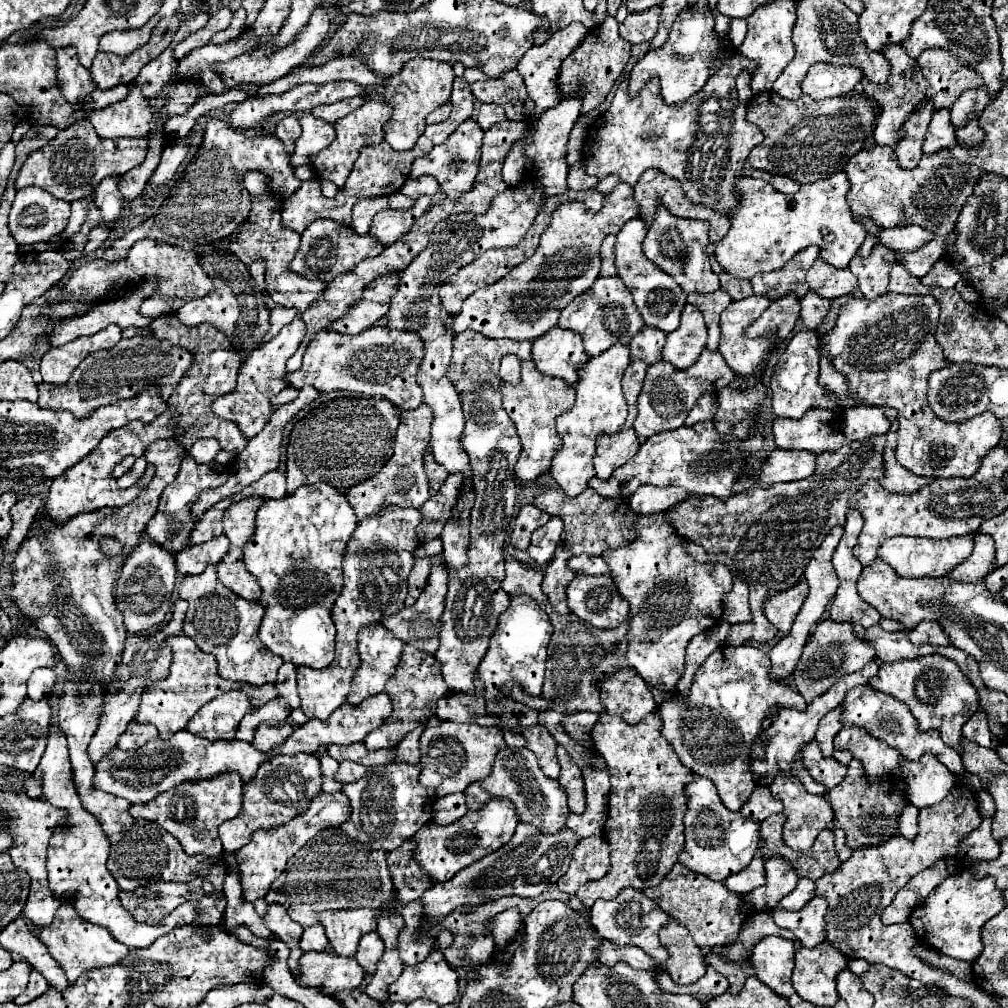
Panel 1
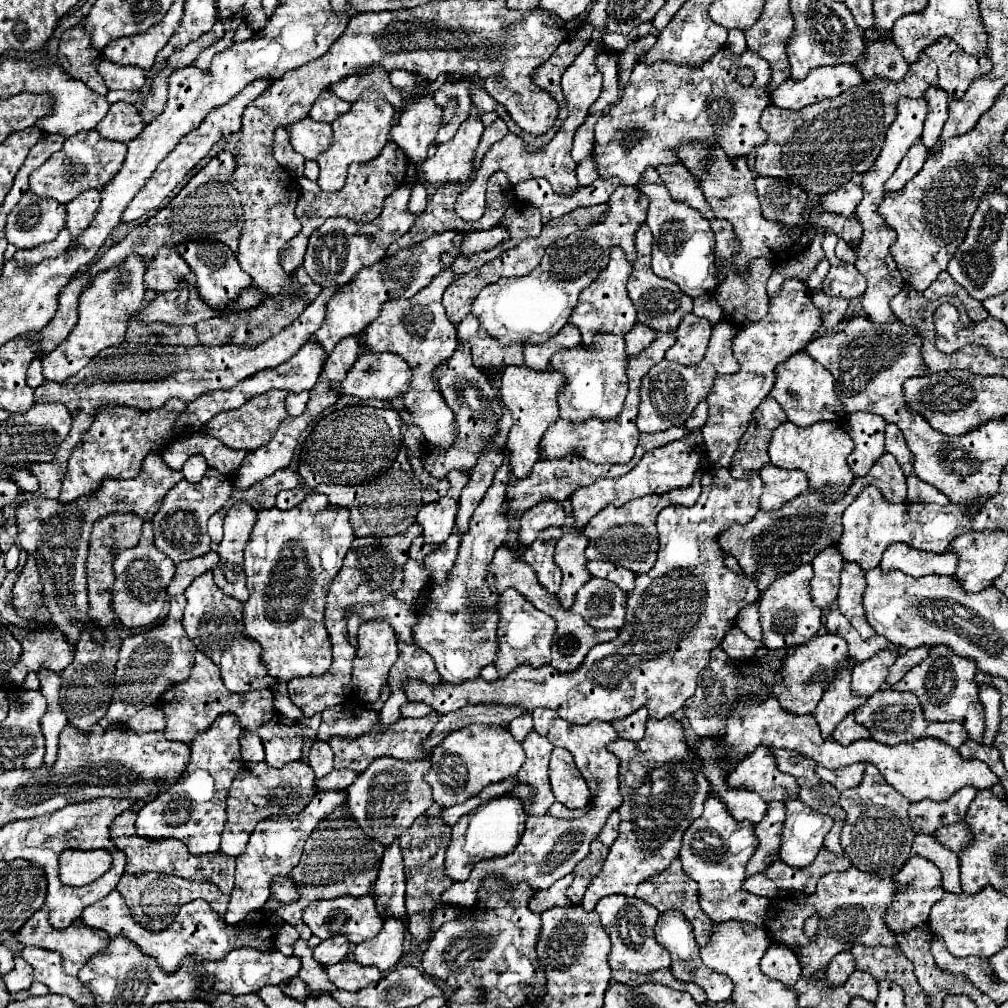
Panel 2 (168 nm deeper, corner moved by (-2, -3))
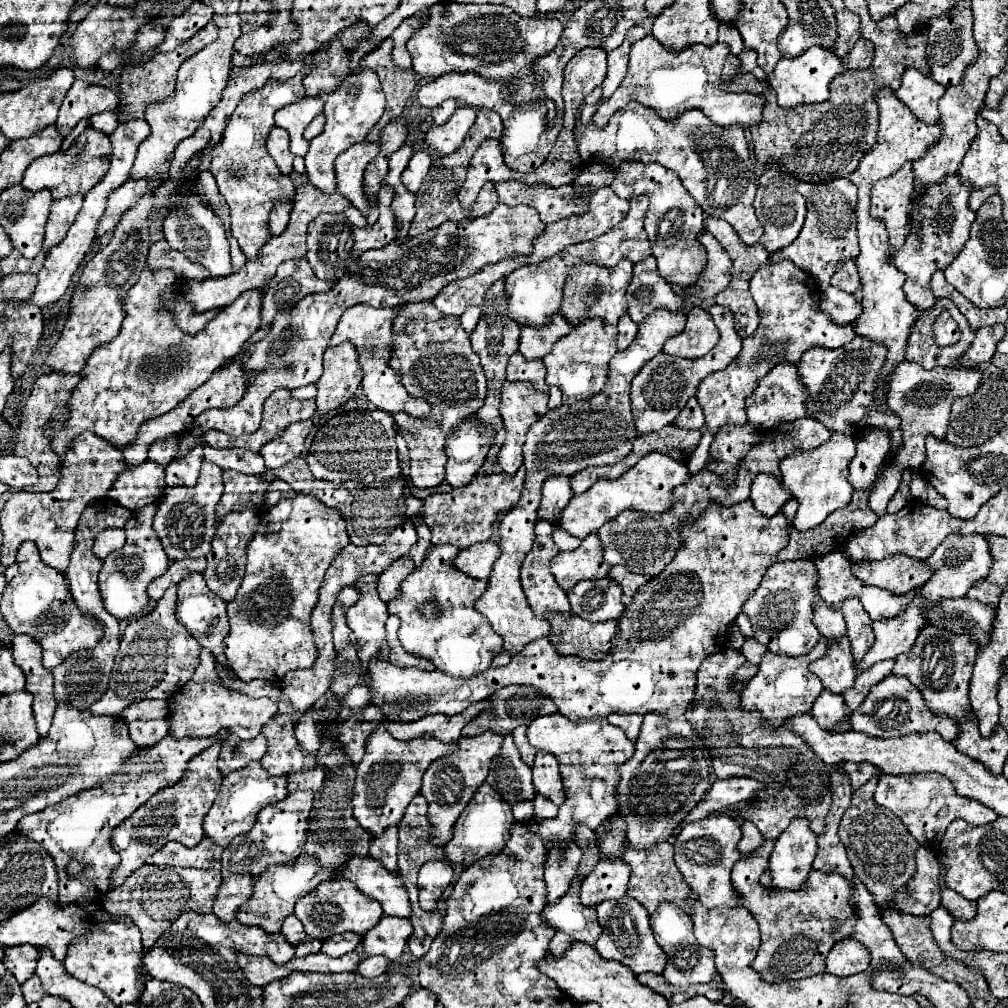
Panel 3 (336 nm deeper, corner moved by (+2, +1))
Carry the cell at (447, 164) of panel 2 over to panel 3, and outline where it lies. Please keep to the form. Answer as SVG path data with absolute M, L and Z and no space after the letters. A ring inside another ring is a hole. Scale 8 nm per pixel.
M459 108L447 120L445 126L431 126L425 132L425 146L429 148L429 152L435 152L437 156L457 152L463 146L465 136L473 126L473 122L475 122L475 108Z

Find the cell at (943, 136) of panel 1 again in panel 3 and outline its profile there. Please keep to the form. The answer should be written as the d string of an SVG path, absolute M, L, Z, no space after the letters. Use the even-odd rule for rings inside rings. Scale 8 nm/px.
M915 68L903 74L901 88L895 92L895 96L899 96L899 100L903 100L913 110L913 114L927 124L939 122L937 102L943 94L945 94L943 86L939 86L935 80L931 80L929 76L921 74Z

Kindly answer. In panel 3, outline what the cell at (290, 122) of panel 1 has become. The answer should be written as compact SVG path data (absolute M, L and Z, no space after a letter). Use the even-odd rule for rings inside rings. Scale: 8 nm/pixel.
M273 128L269 132L269 138L267 138L267 150L269 154L273 156L275 164L279 166L279 170L283 174L291 174L293 172L293 154L289 150L289 134L283 130L283 128Z

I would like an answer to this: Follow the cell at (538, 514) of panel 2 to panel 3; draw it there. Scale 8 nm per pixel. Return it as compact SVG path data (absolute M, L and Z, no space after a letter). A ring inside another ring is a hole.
M549 476L543 482L539 518L557 524L563 508L569 504L571 498L573 498L573 494L571 494L571 486L569 486L569 478L567 476Z

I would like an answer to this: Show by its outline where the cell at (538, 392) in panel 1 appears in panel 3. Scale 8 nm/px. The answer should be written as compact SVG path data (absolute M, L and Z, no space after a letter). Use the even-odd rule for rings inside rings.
M505 380L501 386L501 414L503 414L503 424L505 424L505 442L497 454L497 464L501 466L503 472L507 474L515 474L519 470L519 466L523 464L523 442L525 442L525 434L527 430L549 412L547 406L549 400L549 392L541 392L537 390L531 382L509 382Z

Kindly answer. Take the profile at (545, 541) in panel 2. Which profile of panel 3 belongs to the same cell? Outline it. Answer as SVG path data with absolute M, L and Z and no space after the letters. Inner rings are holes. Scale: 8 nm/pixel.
M537 520L537 524L535 524L535 542L533 542L533 548L531 548L531 552L525 556L523 566L521 566L521 584L523 584L525 596L527 596L527 600L529 600L531 608L533 608L533 612L535 612L539 618L547 618L547 612L571 612L567 594L559 588L559 584L555 582L555 576L553 576L551 570L549 570L551 558L555 558L555 556L559 554L559 548L555 546L551 534L553 534L553 524L547 522L547 520Z

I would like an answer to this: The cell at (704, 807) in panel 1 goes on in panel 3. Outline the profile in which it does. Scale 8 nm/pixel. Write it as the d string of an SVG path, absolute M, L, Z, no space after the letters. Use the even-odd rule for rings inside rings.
M719 812L709 814L699 822L687 822L673 840L675 864L683 874L685 882L691 886L691 890L695 890L697 900L707 910L719 906L735 908L741 904L741 896L731 884L731 868L741 858L737 848L739 840L741 840L739 824L731 816Z

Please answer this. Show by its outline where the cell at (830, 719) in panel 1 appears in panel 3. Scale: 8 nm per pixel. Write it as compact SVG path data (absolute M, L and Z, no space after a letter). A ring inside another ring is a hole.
M847 638L829 642L827 656L811 662L811 670L821 678L823 686L833 694L843 694L855 684L855 664Z

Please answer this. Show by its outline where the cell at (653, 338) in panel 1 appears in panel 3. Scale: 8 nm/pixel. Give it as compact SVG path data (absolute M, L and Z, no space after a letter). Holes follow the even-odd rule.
M625 314L625 316L621 316L621 320L619 320L619 324L617 324L617 330L619 330L617 346L619 346L619 350L625 350L625 348L635 340L639 326Z

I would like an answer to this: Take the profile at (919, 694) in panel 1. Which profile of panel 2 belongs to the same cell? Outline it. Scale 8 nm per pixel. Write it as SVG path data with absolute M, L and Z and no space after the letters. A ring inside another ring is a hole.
M933 646L925 660L913 666L895 686L893 690L909 690L913 692L925 712L927 720L949 720L959 722L967 728L971 740L981 742L983 738L983 704L979 702L979 688L975 682L977 664L971 658L957 656L949 646Z

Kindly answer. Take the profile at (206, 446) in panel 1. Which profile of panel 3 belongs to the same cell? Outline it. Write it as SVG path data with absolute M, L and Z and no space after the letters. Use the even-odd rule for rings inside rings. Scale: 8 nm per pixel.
M197 446L187 458L177 458L167 464L165 482L167 486L195 486L199 478L199 468L203 462L203 448Z

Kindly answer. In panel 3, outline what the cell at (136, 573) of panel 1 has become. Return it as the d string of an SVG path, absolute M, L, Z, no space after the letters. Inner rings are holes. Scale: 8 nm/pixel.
M155 504L143 506L143 510L135 510L125 526L125 534L127 534L125 546L121 550L111 552L103 562L99 574L99 592L105 610L113 614L117 620L129 620L131 616L139 616L149 602L147 586L169 568L169 558L163 552L163 546L151 528L155 510L157 510Z

